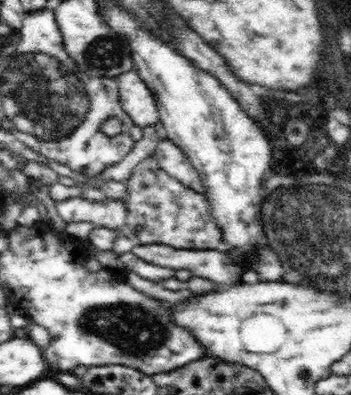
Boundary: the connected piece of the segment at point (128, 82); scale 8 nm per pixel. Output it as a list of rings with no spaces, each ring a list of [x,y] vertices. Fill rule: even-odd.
[[[135,69],[119,75],[116,81],[121,108],[133,120],[134,125],[143,129],[159,123],[156,99]]]

